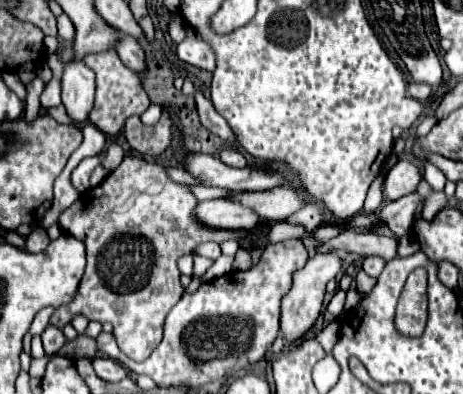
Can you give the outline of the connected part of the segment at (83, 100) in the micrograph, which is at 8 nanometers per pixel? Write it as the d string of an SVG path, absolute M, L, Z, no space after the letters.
M70 61L64 67L64 75L62 75L62 103L66 107L68 117L76 123L76 125L84 125L88 121L88 113L94 107L94 73L82 63L82 61Z

